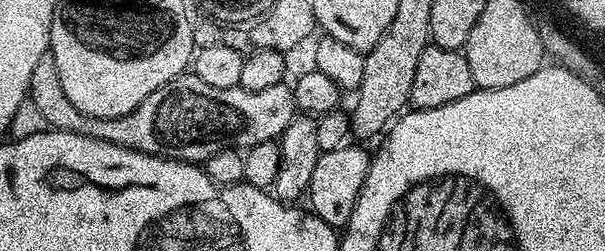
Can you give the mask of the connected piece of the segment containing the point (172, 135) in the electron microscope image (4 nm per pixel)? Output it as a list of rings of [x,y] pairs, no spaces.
[[[46,56],[34,64],[34,72],[30,76],[28,85],[30,101],[42,111],[42,117],[46,124],[54,130],[62,132],[78,132],[82,136],[90,136],[98,140],[106,140],[110,144],[125,146],[138,152],[156,154],[159,158],[173,158],[179,162],[207,163],[210,156],[229,148],[249,148],[263,142],[275,142],[280,134],[290,124],[292,118],[297,117],[298,107],[293,87],[281,84],[274,88],[265,88],[262,92],[250,92],[242,87],[234,88],[210,88],[203,80],[191,72],[185,72],[174,80],[170,80],[162,88],[150,92],[138,108],[131,110],[126,116],[117,118],[99,118],[98,116],[86,116],[86,112],[78,112],[70,100],[66,100],[66,92],[62,92],[62,80],[58,80],[58,68],[54,66],[51,56]]]

